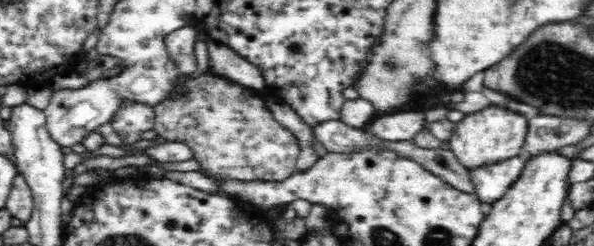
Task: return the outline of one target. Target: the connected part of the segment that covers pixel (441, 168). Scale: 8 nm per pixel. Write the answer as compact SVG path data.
M387 142L388 146L401 151L401 154L412 155L417 162L424 164L429 171L440 177L447 185L453 189L478 197L475 180L455 157L451 150L437 148L436 150L426 150L413 146L412 142Z

